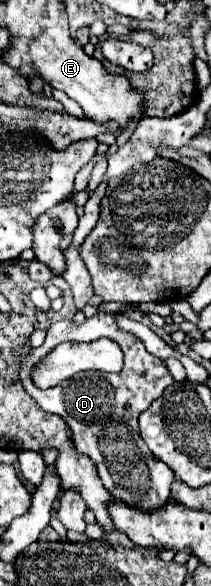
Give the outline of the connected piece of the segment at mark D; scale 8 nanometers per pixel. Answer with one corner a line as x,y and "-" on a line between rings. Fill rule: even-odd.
97,313
95,317
87,319
83,325
75,325
71,321
53,323
47,329
45,343
37,349
31,349
27,359
23,359
21,367
21,383
25,391
41,405
41,409
59,415
73,433
75,449
81,455
87,455
99,471
99,477
105,489
121,503
141,511
157,511
163,509
169,501
169,489
175,481
173,471
151,451
147,451
141,435
137,417
173,383
167,367
159,357
153,357
145,345
131,333
121,331
115,325
111,313
-
70,337
70,338
67,338
-
101,337
109,337
119,343
125,353
125,365
119,373
97,373
85,371
79,373
51,389
39,389
33,385
31,371
37,363
41,362
55,345
63,342
90,342

